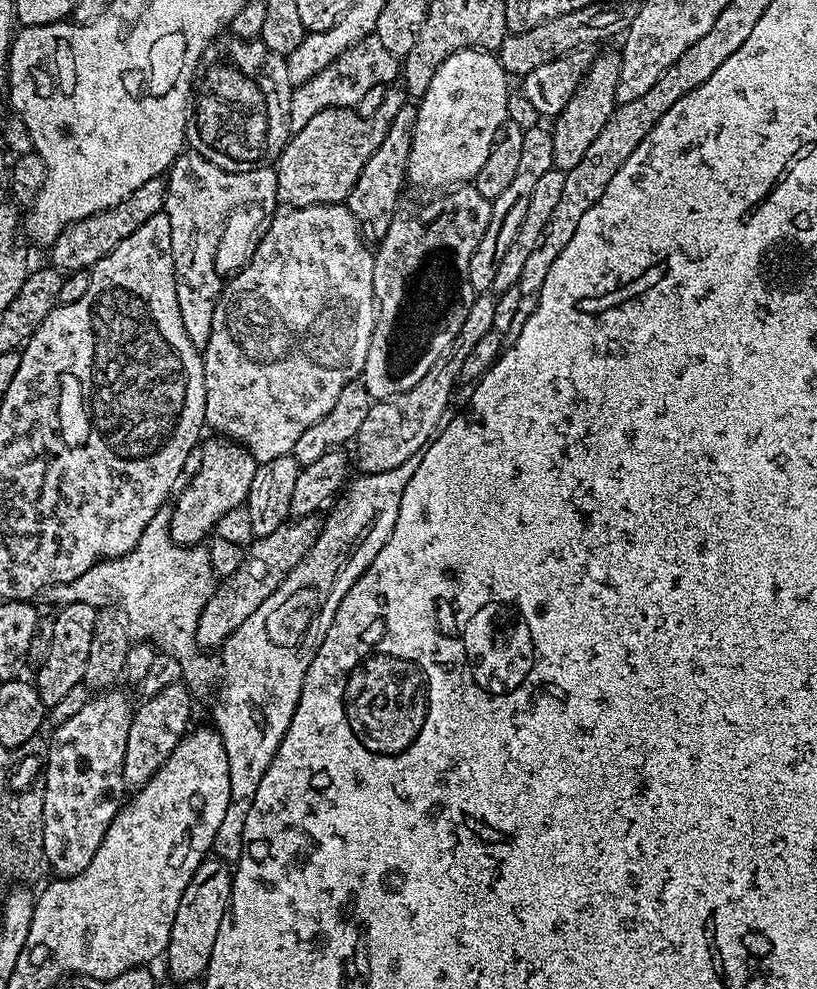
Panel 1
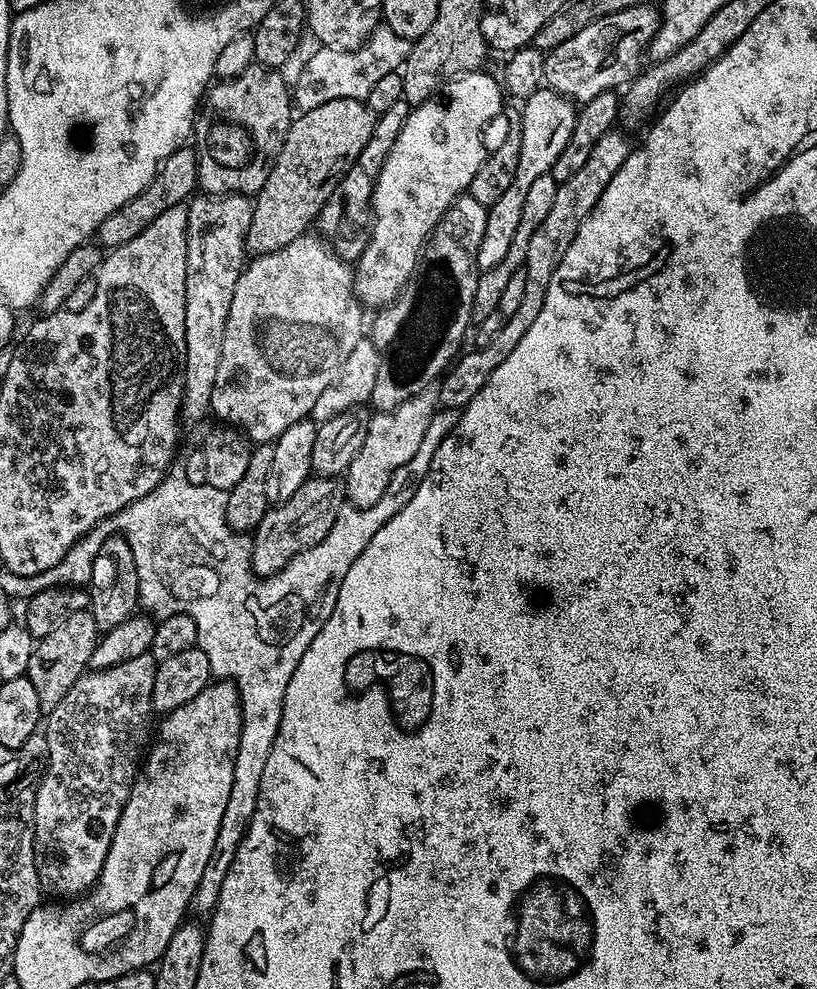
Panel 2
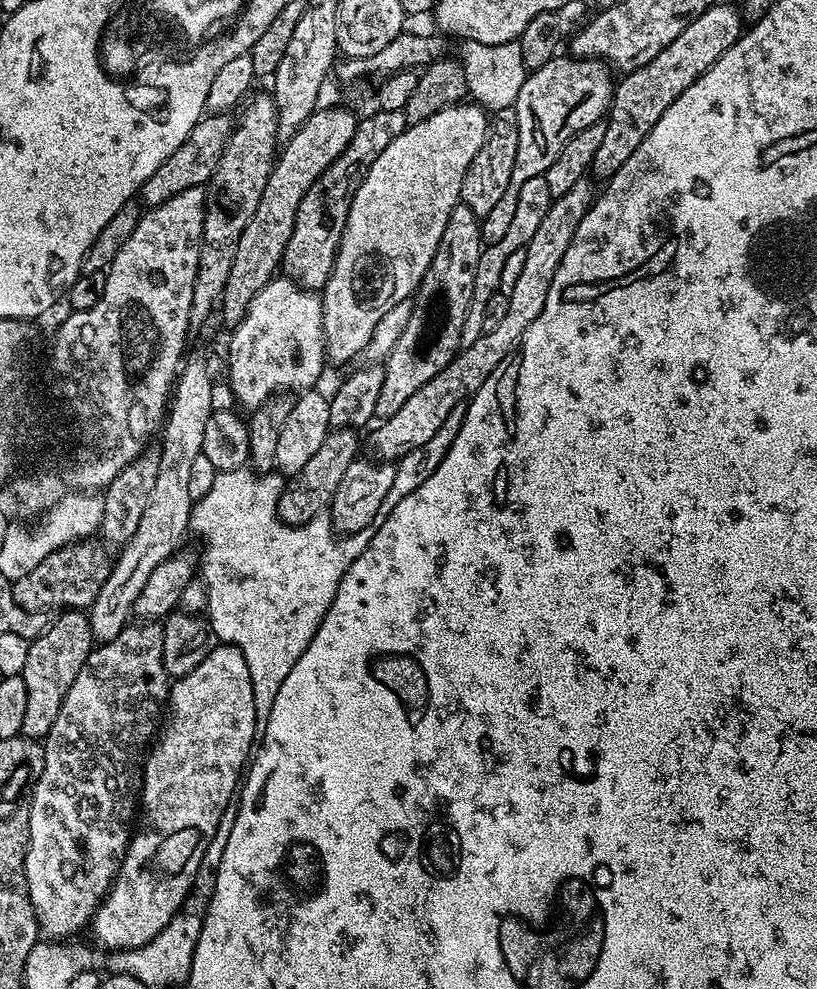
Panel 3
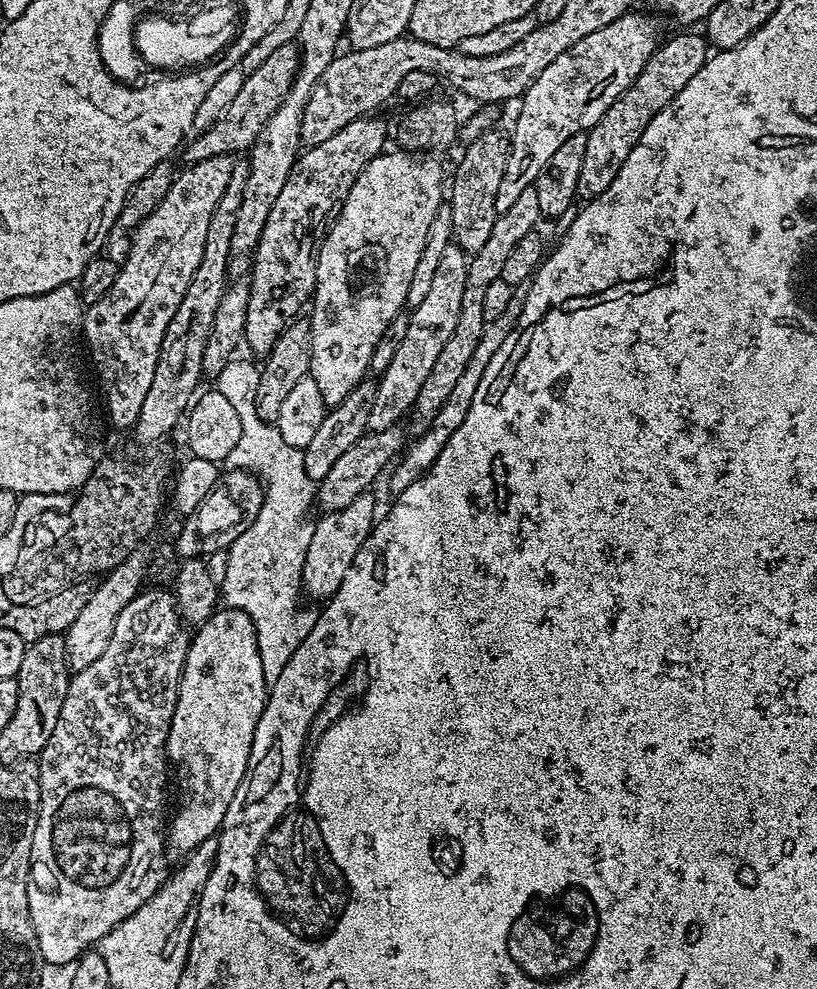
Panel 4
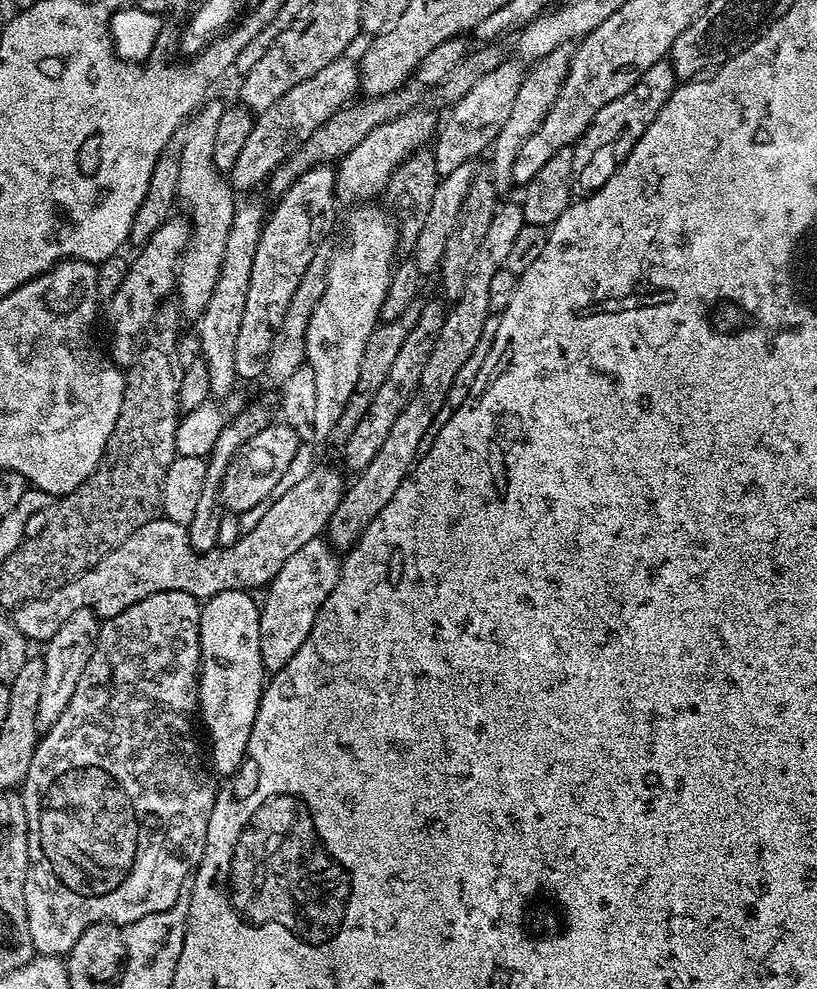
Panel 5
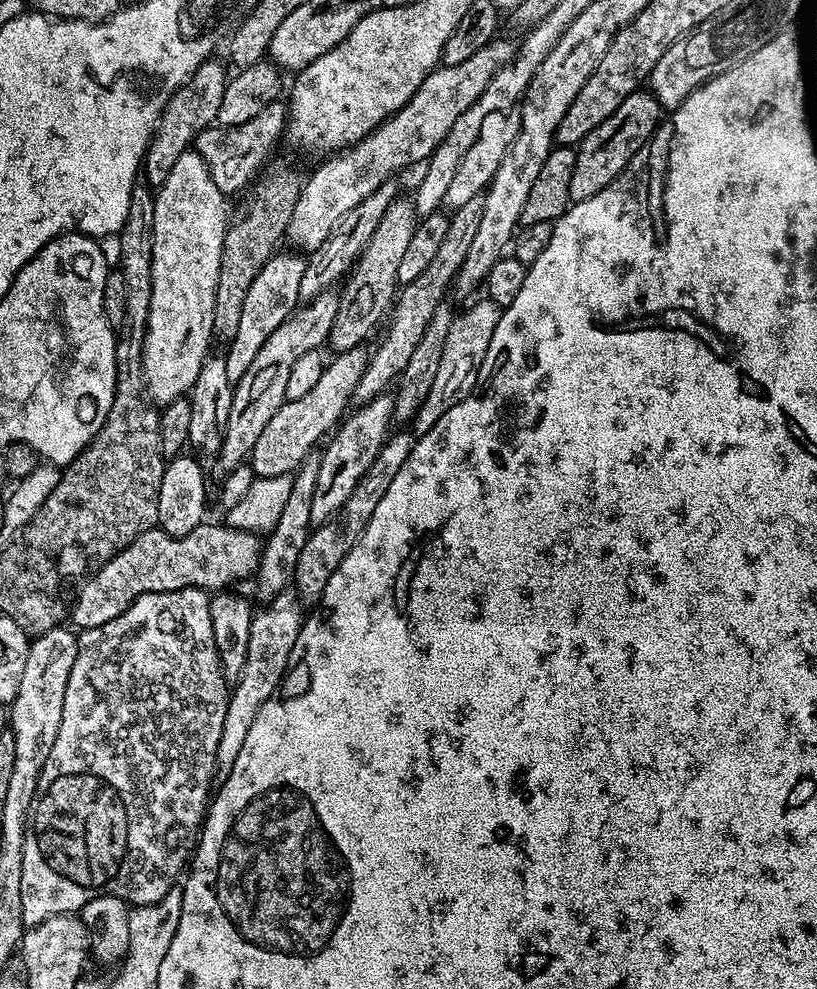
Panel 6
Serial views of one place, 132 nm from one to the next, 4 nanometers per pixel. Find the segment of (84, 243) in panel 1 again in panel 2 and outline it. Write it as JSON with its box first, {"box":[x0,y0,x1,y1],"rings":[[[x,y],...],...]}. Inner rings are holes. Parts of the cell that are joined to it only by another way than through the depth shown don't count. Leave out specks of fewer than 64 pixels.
{"box":[95,146,197,250],"rings":[[[188,146],[174,150],[174,154],[170,154],[170,158],[166,158],[166,162],[160,164],[160,169],[146,186],[146,190],[142,190],[142,194],[134,194],[134,198],[130,198],[126,206],[118,206],[118,210],[114,210],[114,214],[109,214],[106,222],[98,226],[95,239],[99,247],[111,250],[118,246],[126,246],[126,242],[130,242],[130,238],[138,238],[138,234],[142,234],[142,230],[146,230],[146,226],[150,226],[150,222],[158,218],[158,214],[170,210],[170,206],[184,204],[197,188],[196,152]]]}

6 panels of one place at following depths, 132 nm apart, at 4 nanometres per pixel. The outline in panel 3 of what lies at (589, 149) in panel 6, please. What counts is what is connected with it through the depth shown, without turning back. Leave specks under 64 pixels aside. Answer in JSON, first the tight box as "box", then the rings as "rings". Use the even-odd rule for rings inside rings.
{"box":[590,3,742,182],"rings":[[[713,3],[712,7],[706,10],[699,18],[694,18],[658,58],[646,62],[638,70],[627,73],[624,80],[615,85],[612,94],[612,105],[606,113],[604,125],[606,134],[602,137],[602,142],[598,146],[598,151],[594,153],[594,162],[590,172],[597,181],[607,182],[618,170],[622,170],[622,165],[642,146],[642,138],[654,130],[654,122],[666,114],[666,110],[677,100],[680,95],[688,89],[734,42],[742,35],[742,12],[739,7],[731,8],[728,4]]]}

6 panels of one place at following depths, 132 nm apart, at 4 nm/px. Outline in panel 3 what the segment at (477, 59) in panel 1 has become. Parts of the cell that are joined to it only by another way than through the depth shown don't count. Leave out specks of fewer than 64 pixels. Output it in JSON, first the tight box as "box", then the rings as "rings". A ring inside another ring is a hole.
{"box":[320,102,489,364],"rings":[[[475,102],[455,104],[446,110],[438,110],[438,114],[430,114],[430,118],[426,118],[422,122],[409,124],[402,134],[398,134],[398,138],[394,138],[394,142],[390,142],[390,146],[386,146],[386,150],[382,150],[382,154],[378,154],[378,158],[374,158],[370,170],[364,175],[364,180],[358,186],[358,190],[352,199],[350,214],[346,218],[346,226],[342,234],[342,242],[336,251],[336,261],[332,267],[330,278],[325,282],[320,296],[322,330],[324,331],[324,354],[331,363],[333,360],[336,364],[344,364],[347,360],[354,359],[355,356],[359,357],[363,353],[366,342],[370,342],[370,334],[374,334],[374,326],[378,326],[378,322],[382,322],[382,314],[386,314],[386,310],[398,306],[398,302],[409,299],[419,288],[430,262],[434,262],[438,242],[442,242],[442,230],[446,230],[450,210],[454,210],[457,204],[460,203],[462,178],[466,178],[466,170],[470,166],[470,162],[474,162],[474,154],[478,154],[484,137],[488,134],[489,119],[489,113],[485,112]]]}

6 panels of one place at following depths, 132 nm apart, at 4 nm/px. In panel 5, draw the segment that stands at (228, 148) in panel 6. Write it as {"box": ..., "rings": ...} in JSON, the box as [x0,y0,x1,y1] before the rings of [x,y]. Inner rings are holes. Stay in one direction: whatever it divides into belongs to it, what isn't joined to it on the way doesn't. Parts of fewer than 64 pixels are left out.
{"box":[230,58,358,194],"rings":[[[341,58],[330,62],[326,70],[318,70],[314,78],[306,78],[306,82],[298,82],[274,106],[259,113],[252,121],[250,138],[246,138],[246,146],[242,146],[242,154],[238,154],[238,162],[234,162],[230,173],[230,183],[237,193],[248,194],[260,183],[267,181],[278,165],[284,163],[289,156],[293,156],[331,116],[345,107],[358,92],[358,68],[348,58]]]}

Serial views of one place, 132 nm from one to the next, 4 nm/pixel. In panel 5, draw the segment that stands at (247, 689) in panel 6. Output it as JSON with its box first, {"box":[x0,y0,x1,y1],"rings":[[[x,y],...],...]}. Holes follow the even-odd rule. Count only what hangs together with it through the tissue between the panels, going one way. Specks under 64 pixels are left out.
{"box":[260,538,341,673],"rings":[[[317,538],[306,542],[302,550],[290,554],[290,558],[286,558],[286,566],[282,566],[271,584],[267,585],[260,610],[260,645],[265,673],[282,671],[286,662],[298,654],[298,646],[306,642],[316,615],[338,582],[341,563],[341,557],[327,539]]]}

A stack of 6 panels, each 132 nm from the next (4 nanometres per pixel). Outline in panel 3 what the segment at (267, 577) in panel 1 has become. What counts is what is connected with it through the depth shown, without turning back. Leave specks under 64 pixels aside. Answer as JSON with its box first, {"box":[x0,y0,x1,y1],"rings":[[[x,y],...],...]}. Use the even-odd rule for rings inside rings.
{"box":[276,428,360,526],"rings":[[[332,428],[326,442],[318,446],[318,451],[311,456],[310,462],[306,462],[306,466],[302,466],[302,470],[285,483],[276,507],[276,513],[284,523],[293,526],[308,524],[310,518],[314,518],[331,505],[338,486],[342,486],[346,478],[346,469],[350,467],[350,462],[358,459],[359,452],[356,451],[360,448],[360,440],[356,436],[359,435],[353,429]]]}

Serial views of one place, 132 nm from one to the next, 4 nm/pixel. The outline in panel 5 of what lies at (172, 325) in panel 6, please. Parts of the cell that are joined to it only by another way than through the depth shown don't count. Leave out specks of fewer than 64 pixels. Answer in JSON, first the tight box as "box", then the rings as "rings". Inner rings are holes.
{"box":[174,100,238,318],"rings":[[[211,100],[201,104],[187,121],[186,146],[182,146],[182,171],[178,174],[176,191],[179,207],[184,207],[183,215],[190,221],[191,228],[188,248],[180,257],[180,266],[176,270],[174,292],[177,297],[180,295],[181,310],[192,318],[199,317],[210,302],[210,294],[214,294],[214,282],[218,282],[222,256],[226,254],[226,236],[238,203],[231,183],[214,166],[214,137],[226,104],[225,101]]]}

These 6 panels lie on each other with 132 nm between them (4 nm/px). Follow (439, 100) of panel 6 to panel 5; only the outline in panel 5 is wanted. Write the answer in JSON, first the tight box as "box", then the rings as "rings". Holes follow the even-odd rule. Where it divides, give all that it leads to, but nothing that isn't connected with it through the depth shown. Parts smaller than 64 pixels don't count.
{"box":[335,106,437,206],"rings":[[[424,106],[409,108],[407,112],[400,113],[398,118],[370,130],[370,134],[366,134],[366,138],[362,138],[362,142],[358,142],[358,146],[354,146],[354,150],[350,150],[350,154],[346,154],[335,165],[337,201],[347,206],[375,201],[375,196],[387,189],[396,167],[410,154],[421,151],[437,132],[436,116],[427,112]]]}

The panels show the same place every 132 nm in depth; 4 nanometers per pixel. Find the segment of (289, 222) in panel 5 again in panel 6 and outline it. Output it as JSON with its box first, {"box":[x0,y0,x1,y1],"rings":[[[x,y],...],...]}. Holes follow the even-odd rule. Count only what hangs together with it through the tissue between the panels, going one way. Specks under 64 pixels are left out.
{"box":[223,251,306,386],"rings":[[[287,251],[273,254],[266,262],[266,266],[258,270],[258,278],[254,278],[254,283],[246,294],[246,303],[242,305],[238,334],[234,334],[234,338],[227,341],[228,352],[223,353],[226,362],[226,378],[230,378],[234,386],[242,378],[242,374],[250,370],[250,362],[254,362],[258,350],[262,350],[266,338],[270,338],[270,334],[274,334],[274,330],[278,330],[278,326],[282,326],[282,322],[286,322],[301,303],[298,286],[302,283],[302,270],[306,270],[306,259],[295,251]]]}

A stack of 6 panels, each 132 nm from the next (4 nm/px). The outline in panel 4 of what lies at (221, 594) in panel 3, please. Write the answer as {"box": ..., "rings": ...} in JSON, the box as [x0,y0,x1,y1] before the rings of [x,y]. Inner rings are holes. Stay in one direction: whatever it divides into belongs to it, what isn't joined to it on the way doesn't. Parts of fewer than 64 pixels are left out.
{"box":[214,358,317,686],"rings":[[[234,358],[222,366],[222,374],[214,377],[215,391],[222,393],[234,406],[238,414],[238,422],[242,422],[242,430],[238,434],[238,443],[234,450],[230,450],[227,463],[236,468],[253,468],[262,481],[262,499],[256,508],[256,516],[252,524],[227,549],[226,578],[222,585],[222,600],[229,608],[242,610],[254,622],[254,630],[258,638],[258,650],[262,654],[262,674],[265,685],[271,686],[278,682],[282,670],[286,670],[286,662],[302,646],[306,634],[310,634],[316,625],[317,613],[307,612],[300,608],[302,601],[302,566],[306,562],[306,550],[310,546],[313,525],[308,524],[308,507],[314,504],[314,482],[309,479],[304,466],[304,453],[299,448],[289,446],[282,442],[282,434],[277,430],[275,423],[258,418],[256,399],[258,398],[258,382],[260,381],[260,368],[252,365],[251,359],[240,360]]]}

